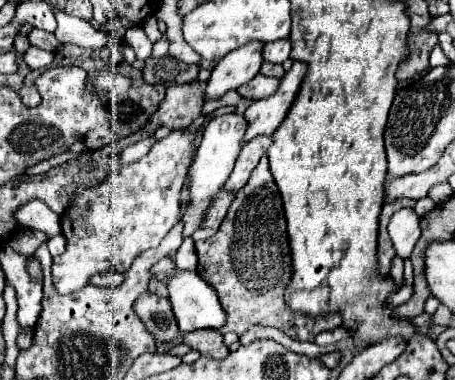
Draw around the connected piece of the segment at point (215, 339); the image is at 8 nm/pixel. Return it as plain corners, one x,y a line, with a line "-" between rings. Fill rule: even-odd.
198,329
194,333
186,333
184,343
208,359
226,359
230,355
230,349
226,347
224,337
218,329

